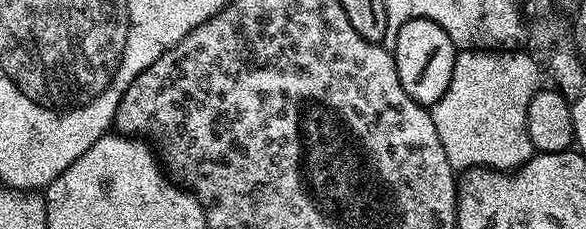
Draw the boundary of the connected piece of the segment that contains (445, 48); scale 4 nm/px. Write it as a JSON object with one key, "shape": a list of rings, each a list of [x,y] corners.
{"shape":[[[409,19],[393,37],[393,53],[400,85],[422,107],[432,107],[446,93],[454,72],[457,49],[441,26],[430,19]]]}

